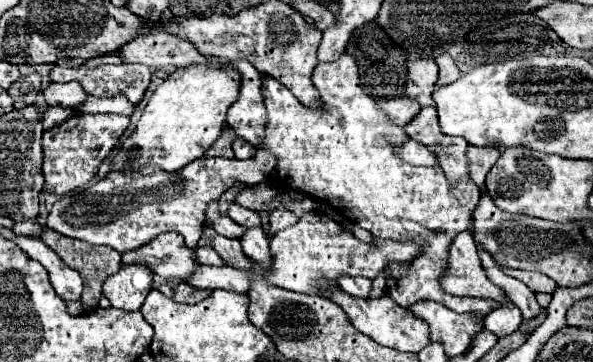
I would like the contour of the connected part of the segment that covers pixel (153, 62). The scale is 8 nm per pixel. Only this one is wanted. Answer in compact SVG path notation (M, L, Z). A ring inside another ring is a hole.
M163 30L135 38L131 44L123 46L117 54L123 58L123 62L139 62L153 70L167 66L181 68L193 62L201 64L207 60L215 60L199 54L191 42L171 36Z

